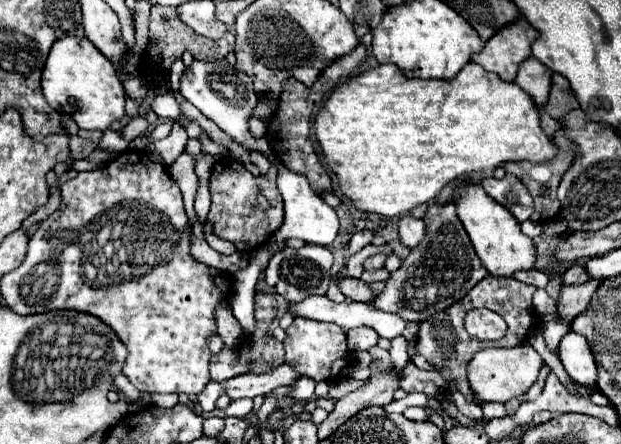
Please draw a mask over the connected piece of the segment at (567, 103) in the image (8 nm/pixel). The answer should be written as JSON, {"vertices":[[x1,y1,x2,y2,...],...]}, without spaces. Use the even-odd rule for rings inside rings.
{"vertices":[[554,74,552,76,552,90,550,90,550,98,544,106,544,110,554,118,554,120,560,120,562,114,568,114,570,110,578,108,578,100,572,96,572,90,570,90,570,84,568,80,562,76,562,74]]}

